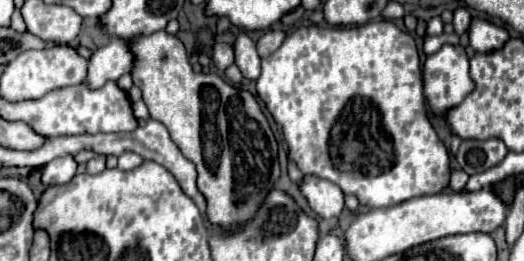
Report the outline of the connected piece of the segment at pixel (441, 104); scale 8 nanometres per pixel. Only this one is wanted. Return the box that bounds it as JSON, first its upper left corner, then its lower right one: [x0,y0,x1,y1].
[422,44,474,118]

